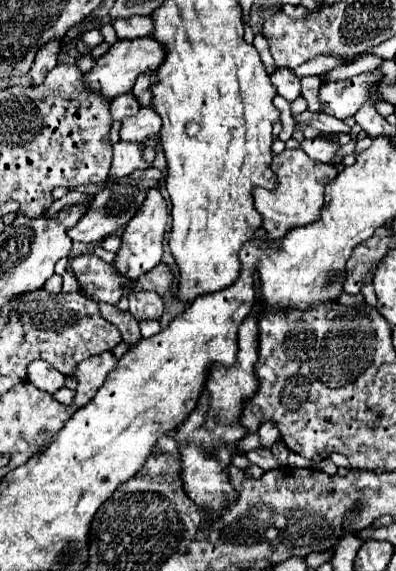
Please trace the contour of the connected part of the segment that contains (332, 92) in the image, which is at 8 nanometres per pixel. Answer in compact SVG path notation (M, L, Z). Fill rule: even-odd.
M370 71L346 81L324 83L318 91L320 107L326 115L332 115L336 119L352 117L364 105L364 99L368 99L368 89L374 87L378 81L380 75L372 75Z

